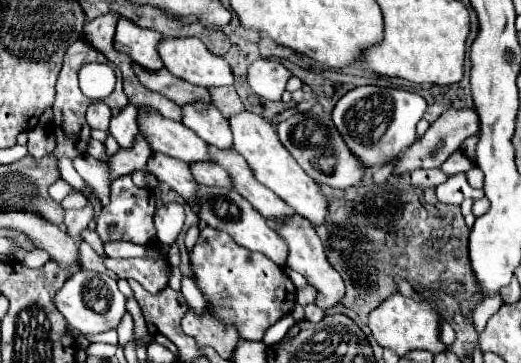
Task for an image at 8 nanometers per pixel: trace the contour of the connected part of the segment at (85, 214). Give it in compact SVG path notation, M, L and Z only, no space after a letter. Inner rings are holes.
M88 204L82 210L68 210L66 218L64 218L64 226L66 226L66 234L70 234L72 238L80 238L82 230L88 228L92 220L92 204Z

